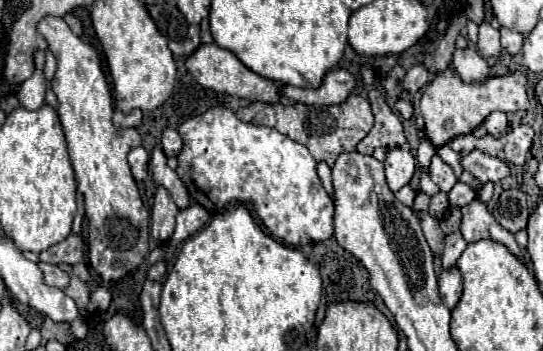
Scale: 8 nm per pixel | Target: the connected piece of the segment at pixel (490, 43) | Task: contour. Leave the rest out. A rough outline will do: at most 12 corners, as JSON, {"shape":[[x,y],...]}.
{"shape":[[479,25],[477,51],[483,57],[501,53],[499,29]]}

